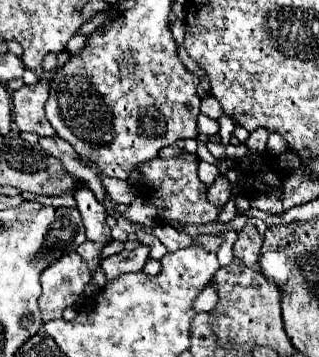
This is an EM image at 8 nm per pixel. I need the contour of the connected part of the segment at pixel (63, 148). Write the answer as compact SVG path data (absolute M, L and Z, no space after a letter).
M58 135L40 137L40 145L42 145L42 149L44 149L48 155L54 155L54 157L62 159L64 169L66 169L68 173L72 173L74 177L80 177L82 181L86 181L86 183L90 185L92 193L96 195L96 199L98 199L100 203L104 203L106 208L116 209L123 214L126 212L128 206L123 204L118 205L108 200L106 193L104 193L104 187L102 187L102 183L100 183L100 179L94 175L92 169L88 169L88 167L84 167L84 165L80 165L80 163L76 161L78 155L76 155L74 149L70 147L70 143L66 143L66 139L60 139Z

